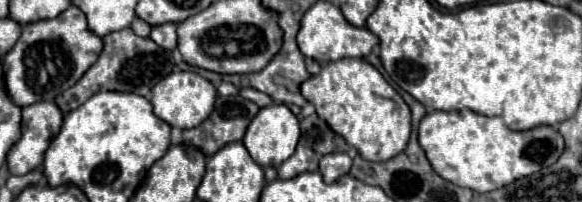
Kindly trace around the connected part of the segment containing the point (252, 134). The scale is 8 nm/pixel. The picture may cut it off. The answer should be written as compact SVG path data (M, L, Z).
M273 103L269 107L263 107L255 119L249 123L247 133L243 137L243 145L247 147L249 155L261 165L261 167L279 167L285 159L289 159L297 147L299 141L299 121L283 103Z

